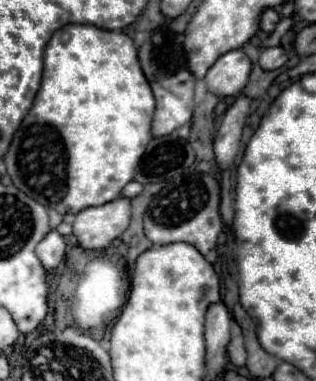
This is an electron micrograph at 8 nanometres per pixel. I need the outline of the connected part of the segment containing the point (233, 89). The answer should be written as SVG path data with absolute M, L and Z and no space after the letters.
M237 49L221 55L215 65L207 71L205 83L211 93L217 97L233 97L243 91L251 73L249 57Z

